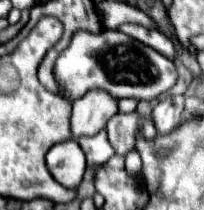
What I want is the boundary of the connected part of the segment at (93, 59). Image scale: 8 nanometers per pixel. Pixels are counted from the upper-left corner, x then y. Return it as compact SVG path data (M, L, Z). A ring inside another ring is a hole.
M104 29L100 35L76 33L68 49L60 55L54 69L60 91L68 101L82 97L90 89L104 89L112 93L116 99L134 97L152 101L162 93L170 91L178 81L176 63L148 45L138 43L136 39L120 33Z

